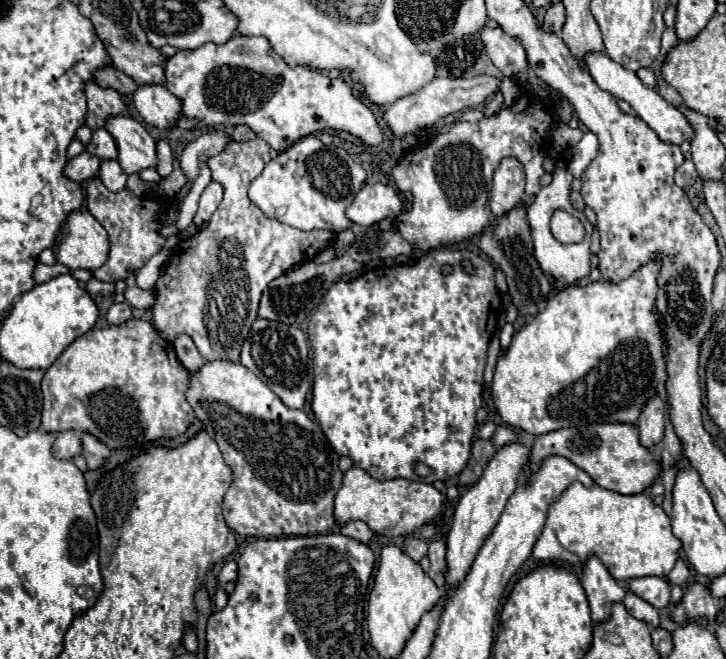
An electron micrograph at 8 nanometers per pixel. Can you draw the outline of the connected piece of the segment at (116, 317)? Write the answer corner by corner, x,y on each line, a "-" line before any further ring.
114,303
106,315
110,325
122,325
132,317
132,307
128,303

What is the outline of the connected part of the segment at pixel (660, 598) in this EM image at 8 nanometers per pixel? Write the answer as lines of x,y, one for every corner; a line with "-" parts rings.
640,577
630,579
626,585
628,591
642,597
656,609
664,609
670,603
670,587
662,577

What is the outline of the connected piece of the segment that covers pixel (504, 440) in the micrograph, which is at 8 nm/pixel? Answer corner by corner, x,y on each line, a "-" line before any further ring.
506,425
496,427
496,431
492,435
492,443
494,443
496,449
502,447
502,445
508,445
508,443
514,443
514,441
518,441
518,437
516,437
516,433
510,427
506,427

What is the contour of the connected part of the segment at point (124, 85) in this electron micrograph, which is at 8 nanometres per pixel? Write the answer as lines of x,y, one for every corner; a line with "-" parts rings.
104,67
104,69
96,71
94,79
96,79
96,83
100,87
114,89
114,91
118,91
122,95
132,95
136,91
136,87
138,87
128,75
124,75
122,71
118,71
114,67

